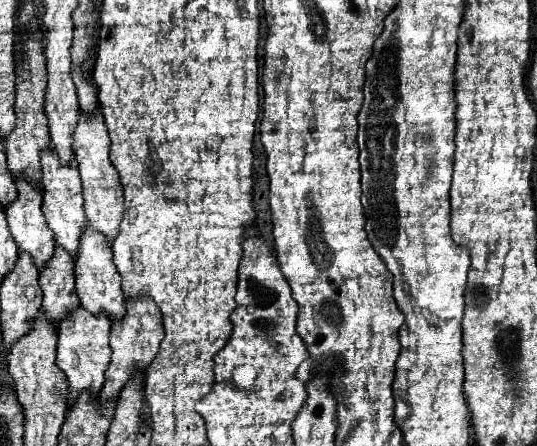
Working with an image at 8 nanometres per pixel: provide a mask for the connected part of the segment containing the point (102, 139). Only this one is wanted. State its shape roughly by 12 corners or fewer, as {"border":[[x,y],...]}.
{"border":[[101,112],[73,134],[85,214],[111,244],[125,212]]}

